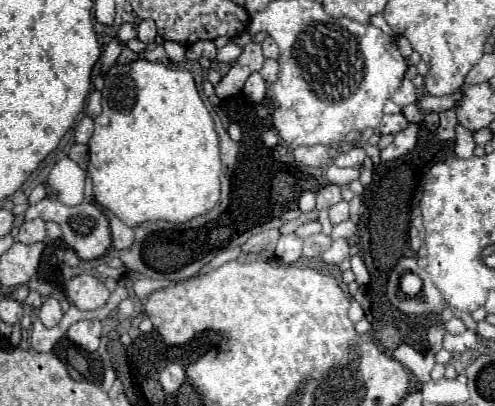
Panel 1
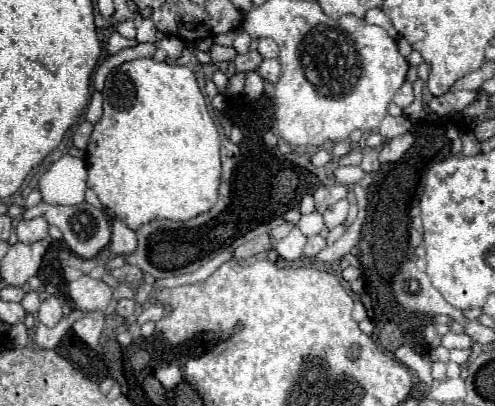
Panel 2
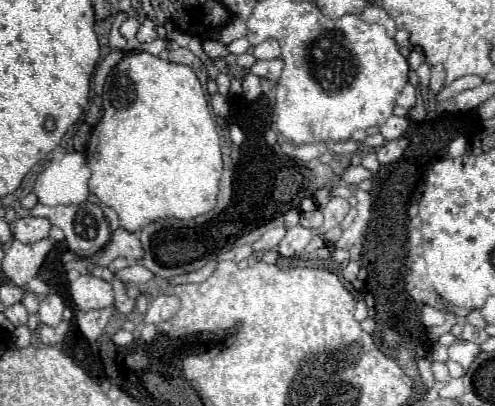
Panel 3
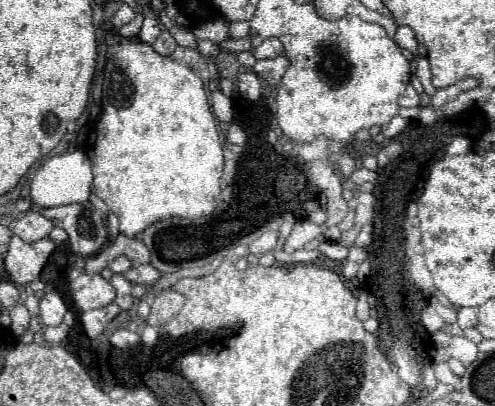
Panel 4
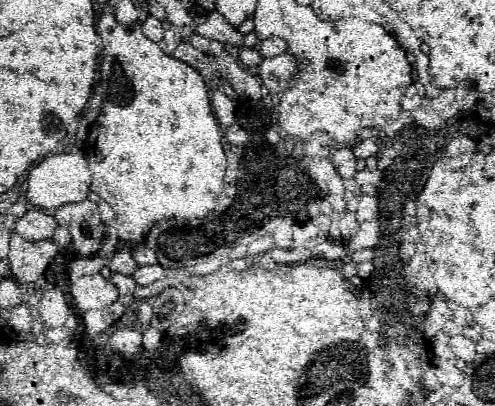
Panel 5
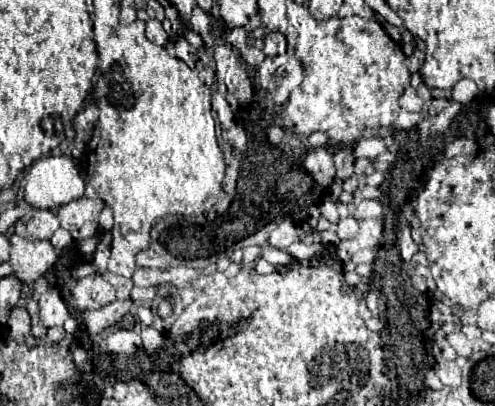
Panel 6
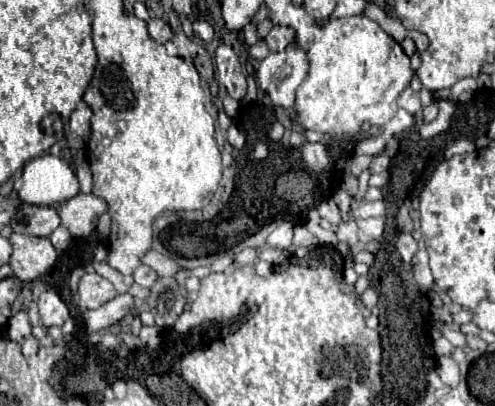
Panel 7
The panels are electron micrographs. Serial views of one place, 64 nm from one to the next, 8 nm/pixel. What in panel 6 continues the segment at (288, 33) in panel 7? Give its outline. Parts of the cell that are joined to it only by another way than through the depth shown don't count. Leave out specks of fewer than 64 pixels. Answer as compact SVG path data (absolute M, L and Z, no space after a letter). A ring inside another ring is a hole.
M268 32L264 36L264 52L266 56L274 56L274 54L284 54L286 52L286 38L280 32Z

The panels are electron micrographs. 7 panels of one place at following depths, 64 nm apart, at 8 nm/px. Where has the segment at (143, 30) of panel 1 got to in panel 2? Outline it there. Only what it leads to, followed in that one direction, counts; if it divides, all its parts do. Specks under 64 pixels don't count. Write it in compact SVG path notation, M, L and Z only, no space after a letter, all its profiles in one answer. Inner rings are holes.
M142 20L140 28L136 30L138 42L156 42L156 26L152 20Z

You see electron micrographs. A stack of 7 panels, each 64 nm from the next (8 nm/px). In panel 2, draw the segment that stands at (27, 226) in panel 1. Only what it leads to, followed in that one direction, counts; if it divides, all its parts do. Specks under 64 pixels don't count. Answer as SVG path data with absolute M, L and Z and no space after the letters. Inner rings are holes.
M44 218L34 220L20 220L16 226L18 240L24 244L32 244L38 240L44 240L48 236L48 222Z

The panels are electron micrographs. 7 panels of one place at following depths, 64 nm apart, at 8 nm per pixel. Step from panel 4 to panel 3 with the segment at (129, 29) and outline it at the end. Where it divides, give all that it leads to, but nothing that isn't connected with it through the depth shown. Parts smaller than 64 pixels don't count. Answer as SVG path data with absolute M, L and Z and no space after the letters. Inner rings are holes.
M128 18L122 26L120 26L120 34L126 38L126 40L132 40L134 36L136 36L136 32L138 32L138 18Z

